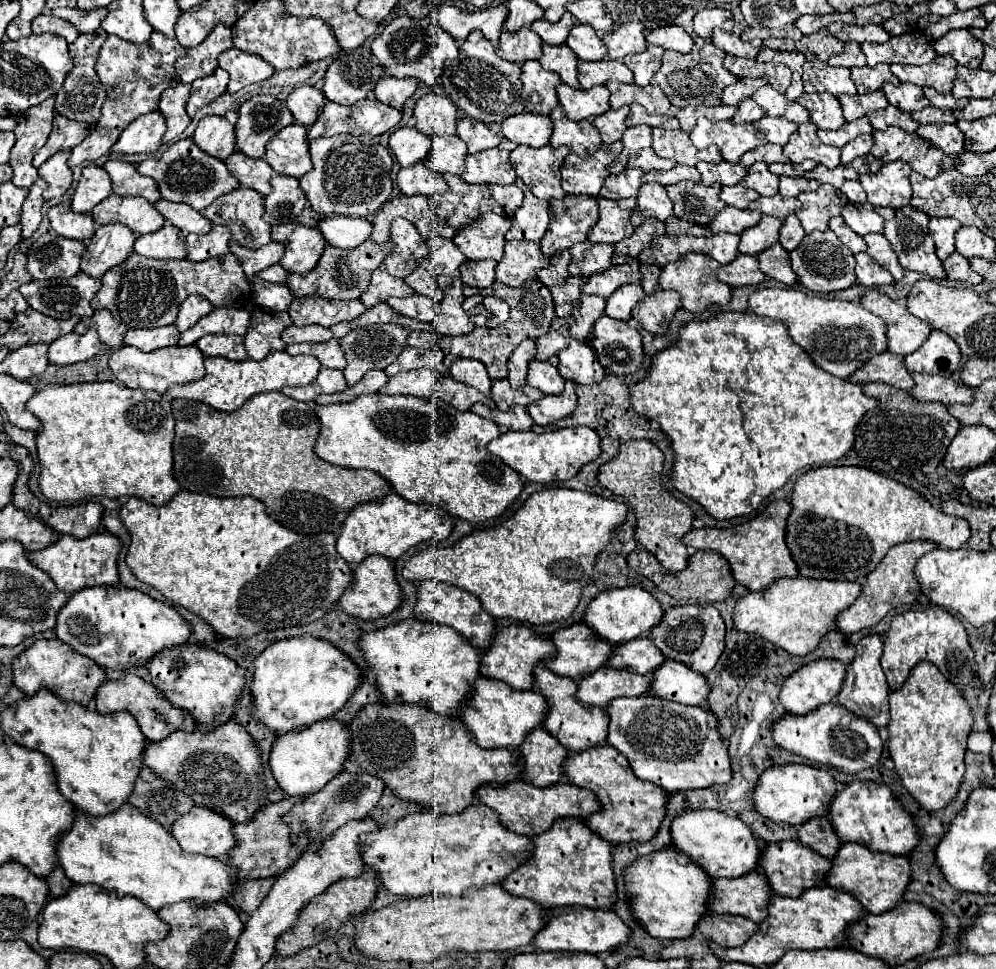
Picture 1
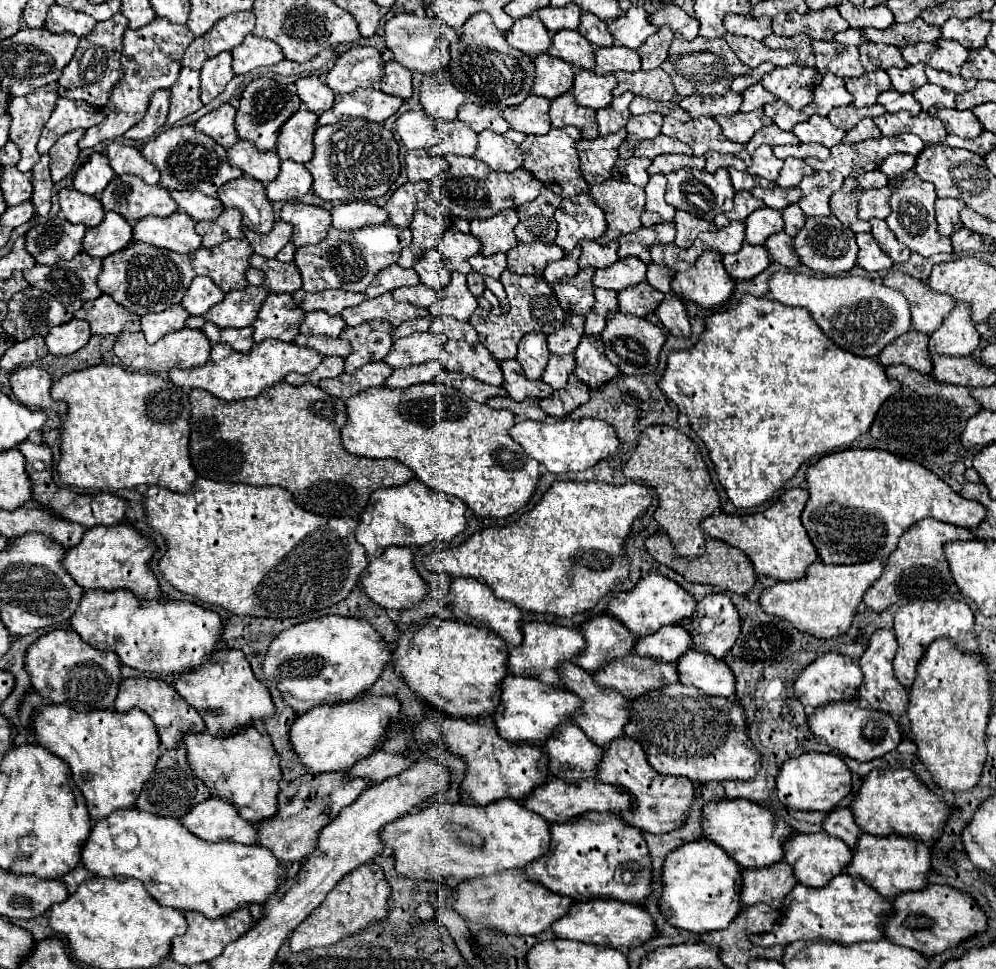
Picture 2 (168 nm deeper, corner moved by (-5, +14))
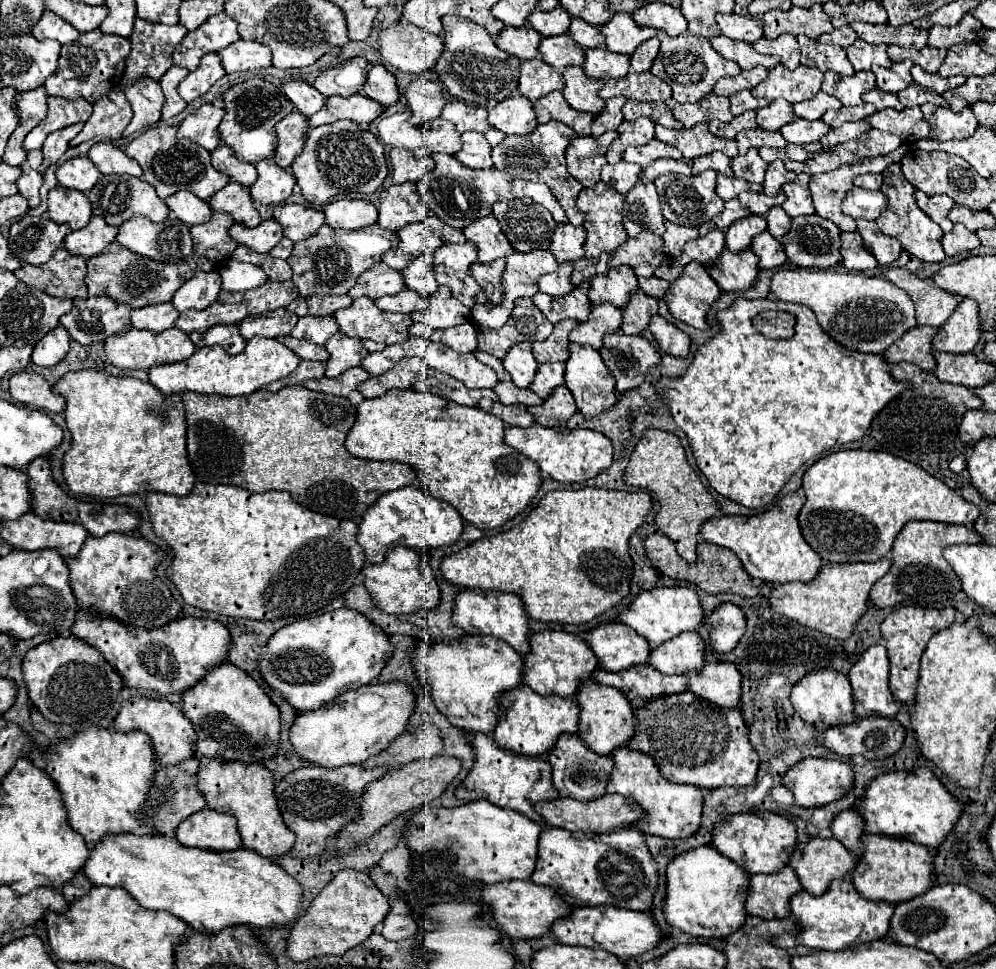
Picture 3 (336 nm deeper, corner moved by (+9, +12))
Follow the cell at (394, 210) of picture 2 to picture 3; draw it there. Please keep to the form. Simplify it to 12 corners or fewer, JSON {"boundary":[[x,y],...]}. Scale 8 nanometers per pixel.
{"boundary":[[412,182],[380,194],[378,224],[398,232],[428,220]]}

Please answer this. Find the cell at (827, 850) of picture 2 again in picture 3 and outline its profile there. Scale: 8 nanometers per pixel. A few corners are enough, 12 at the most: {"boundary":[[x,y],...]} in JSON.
{"boundary":[[836,838],[798,844],[790,866],[820,896],[860,856]]}

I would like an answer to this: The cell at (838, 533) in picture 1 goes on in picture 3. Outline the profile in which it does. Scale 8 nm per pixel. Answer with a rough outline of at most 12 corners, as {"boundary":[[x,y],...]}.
{"boundary":[[888,452],[804,474],[800,528],[824,562],[876,562],[910,520],[980,510]]}

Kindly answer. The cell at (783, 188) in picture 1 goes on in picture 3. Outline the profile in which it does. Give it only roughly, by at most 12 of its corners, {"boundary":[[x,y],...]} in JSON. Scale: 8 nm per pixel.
{"boundary":[[772,162],[764,176],[764,194],[776,196],[796,174],[784,162]]}

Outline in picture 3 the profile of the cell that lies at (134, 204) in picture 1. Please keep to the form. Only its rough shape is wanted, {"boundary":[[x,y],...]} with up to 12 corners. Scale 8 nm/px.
{"boundary":[[128,174],[100,176],[92,214],[120,226],[132,216],[162,222],[154,186]]}

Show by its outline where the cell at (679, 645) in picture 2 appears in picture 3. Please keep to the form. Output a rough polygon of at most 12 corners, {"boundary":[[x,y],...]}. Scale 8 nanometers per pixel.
{"boundary":[[698,632],[652,648],[662,674],[688,674],[706,664]]}

